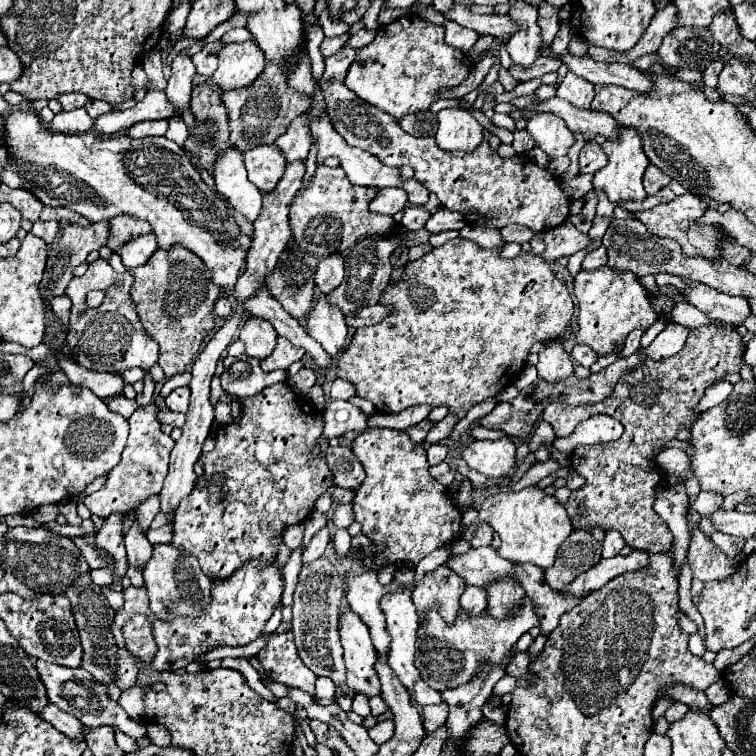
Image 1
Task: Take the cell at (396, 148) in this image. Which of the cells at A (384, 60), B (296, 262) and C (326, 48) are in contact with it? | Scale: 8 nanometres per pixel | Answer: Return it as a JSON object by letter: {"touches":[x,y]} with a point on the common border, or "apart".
{"A":{"touches":[360,97]},"B":"apart","C":{"touches":[335,53]}}

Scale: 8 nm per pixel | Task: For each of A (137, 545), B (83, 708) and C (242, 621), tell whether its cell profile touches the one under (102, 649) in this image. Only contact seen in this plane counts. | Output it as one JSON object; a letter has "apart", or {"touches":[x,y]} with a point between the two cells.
{"A":"apart","B":{"touches":[101,683]},"C":{"touches":[117,652]}}

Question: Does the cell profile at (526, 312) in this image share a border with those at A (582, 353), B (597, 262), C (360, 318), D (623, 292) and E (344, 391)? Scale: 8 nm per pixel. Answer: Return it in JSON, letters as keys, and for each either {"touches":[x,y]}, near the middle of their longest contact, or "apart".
{"A":"apart","B":"apart","C":{"touches":[382,319]},"D":{"touches":[573,298]},"E":{"touches":[348,382]}}

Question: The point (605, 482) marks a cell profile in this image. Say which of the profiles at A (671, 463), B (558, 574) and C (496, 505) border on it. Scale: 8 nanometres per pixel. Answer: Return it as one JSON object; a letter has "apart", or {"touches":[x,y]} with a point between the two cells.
{"A":{"touches":[659,467]},"B":{"touches":[582,530]},"C":{"touches":[569,516]}}

